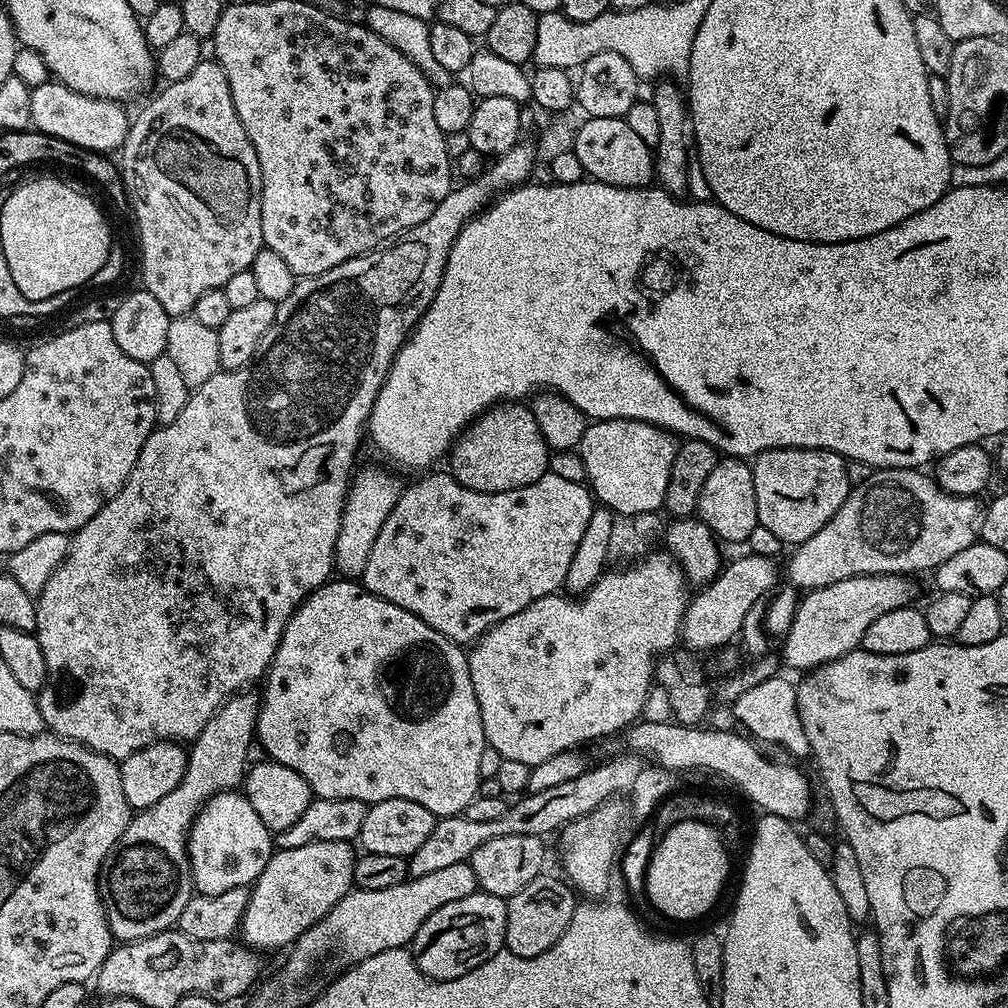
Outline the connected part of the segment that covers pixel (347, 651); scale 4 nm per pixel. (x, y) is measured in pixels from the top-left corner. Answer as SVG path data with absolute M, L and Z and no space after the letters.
M336 578L322 587L316 589L299 608L296 609L294 615L288 620L288 624L284 627L284 633L280 639L278 650L274 654L272 663L266 673L266 679L263 681L264 692L262 691L262 699L260 702L260 713L256 718L256 731L254 733L258 744L264 747L263 755L267 759L274 760L282 766L290 766L290 770L298 770L298 774L302 774L302 778L306 778L306 782L312 787L313 793L322 800L361 800L369 806L389 800L390 798L406 798L410 802L418 802L418 806L426 806L426 810L430 810L437 818L447 816L459 816L464 811L464 807L473 803L477 799L479 790L480 776L478 772L478 762L481 761L482 752L486 747L482 718L479 714L478 698L474 694L474 686L470 682L470 670L468 669L468 658L465 649L457 644L454 640L448 640L442 634L438 634L438 630L434 630L430 626L426 626L426 622L422 622L422 618L418 618L414 614L410 614L406 610L402 610L402 606L394 606L390 602L386 602L382 598L372 595L363 583L357 582L352 578Z

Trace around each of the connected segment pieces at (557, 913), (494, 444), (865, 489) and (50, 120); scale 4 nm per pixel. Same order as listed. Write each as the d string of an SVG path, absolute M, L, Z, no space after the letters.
M559 875L535 876L518 894L507 897L506 930L504 931L504 948L522 958L534 958L538 954L546 954L562 934L566 934L566 926L570 926L570 918L574 918L574 910L578 903L577 893L571 884Z
M520 402L495 405L479 416L452 445L448 466L460 485L479 492L496 493L518 489L547 475L550 450L531 409Z
M882 468L873 471L870 478L866 478L866 482L855 485L849 491L846 502L842 502L842 506L838 510L838 514L834 514L834 518L830 518L830 522L826 522L826 526L822 526L822 530L818 530L818 534L814 534L814 538L806 538L806 542L795 545L792 557L788 560L788 576L793 585L800 590L811 590L813 588L821 588L822 586L830 586L834 582L838 582L842 578L850 578L851 576L873 576L874 574L890 574L898 572L901 574L913 574L912 572L924 572L934 570L942 562L946 562L946 558L952 558L954 554L958 554L961 550L966 550L966 546L977 543L978 540L978 521L982 515L981 505L976 505L977 501L971 496L955 496L939 487L933 477L927 471L917 470L914 468Z
M47 82L32 89L30 96L31 127L35 131L53 136L59 140L70 142L75 148L101 154L112 154L124 147L124 139L128 133L130 116L124 113L125 105L115 100L103 100L97 96L78 94L70 90L65 84L59 82Z

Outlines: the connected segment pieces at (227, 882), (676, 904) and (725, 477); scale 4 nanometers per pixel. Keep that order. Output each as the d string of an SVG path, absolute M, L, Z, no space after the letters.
M239 791L219 792L205 802L188 832L188 862L195 891L201 896L248 888L262 874L274 851L274 836L254 806Z
M697 820L678 822L674 827L667 829L659 837L648 864L647 903L653 904L662 915L669 916L672 920L696 920L699 916L706 915L715 906L716 899L728 880L728 852L724 849L720 836L721 833L717 829Z
M740 458L717 459L714 470L710 470L710 478L706 478L702 486L696 512L717 541L729 540L732 544L743 545L750 538L750 530L760 522L751 463Z

